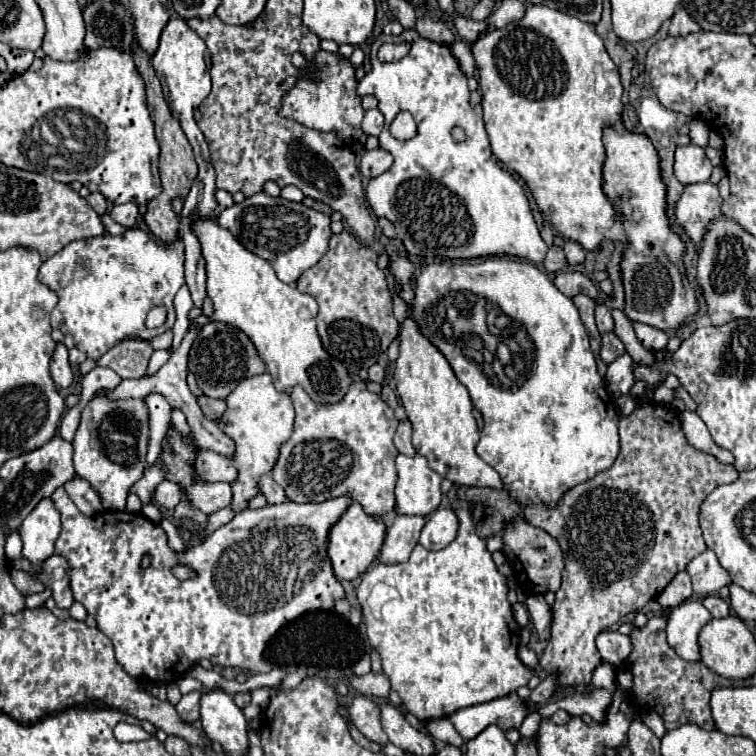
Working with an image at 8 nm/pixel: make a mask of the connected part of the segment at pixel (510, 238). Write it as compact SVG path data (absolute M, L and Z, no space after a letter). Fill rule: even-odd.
M415 29L403 31L399 37L391 37L391 35L381 35L381 37L377 37L375 43L371 45L371 71L359 81L357 93L359 93L361 97L363 97L363 95L375 95L375 97L379 99L379 111L385 115L385 125L383 125L383 131L381 131L381 135L379 135L379 143L381 143L381 149L389 151L389 153L393 155L393 159L395 159L389 171L385 171L383 175L379 175L379 177L375 177L375 179L369 181L369 185L367 185L367 189L365 189L367 201L369 201L369 205L371 205L371 209L373 209L373 213L375 213L377 217L385 217L385 219L389 219L389 221L395 225L397 237L403 241L403 245L405 245L405 249L409 251L409 255L415 255L415 257L429 257L429 255L435 255L435 257L441 257L441 259L477 259L477 257L487 257L487 255L513 255L513 257L521 257L521 259L527 259L527 261L533 261L533 263L541 263L541 261L545 259L547 245L545 245L545 241L541 239L539 229L537 229L537 225L535 225L535 219L533 219L533 213L531 213L531 207L529 207L525 189L519 185L519 181L517 181L509 171L505 171L497 161L491 159L493 153L491 153L491 147L489 147L487 131L485 131L485 127L483 127L483 109L481 109L481 105L471 105L471 101L469 101L467 77L463 75L463 71L461 71L457 59L453 57L453 53L451 53L451 49L449 49L447 45L441 45L441 43L423 39ZM383 43L411 43L411 49L409 49L409 53L407 53L403 59L399 59L399 61L381 63L381 61L377 59L377 51L379 51L379 47L381 47ZM403 109L407 109L407 111L413 115L413 119L415 119L415 123L417 123L417 127L419 127L419 135L413 137L413 139L409 139L409 141L397 141L397 139L393 139L393 135L389 133L391 121L393 121L395 115L397 115L399 111L403 111ZM455 125L463 127L465 133L467 133L467 139L465 139L463 143L455 143L455 141L451 139L451 129L453 129Z

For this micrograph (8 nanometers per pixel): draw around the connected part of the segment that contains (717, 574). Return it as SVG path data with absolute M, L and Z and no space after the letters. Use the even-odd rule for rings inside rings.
M705 551L697 557L693 557L685 571L691 577L693 583L693 591L697 595L711 595L717 593L723 585L731 583L729 573L719 565L719 559L715 557L713 551Z

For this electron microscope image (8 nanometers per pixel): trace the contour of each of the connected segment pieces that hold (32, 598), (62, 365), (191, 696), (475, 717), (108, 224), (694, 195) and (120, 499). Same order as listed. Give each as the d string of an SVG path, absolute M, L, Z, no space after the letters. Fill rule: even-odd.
M45 589L42 593L31 594L25 597L25 604L27 608L34 609L42 606L46 599L52 596L50 589Z
M57 343L51 357L51 377L59 387L69 387L73 383L73 371L67 359L67 347L63 343Z
M193 691L181 697L181 701L175 705L177 715L181 717L183 723L193 723L199 719L199 699L201 699L203 691Z
M511 693L501 699L459 709L449 719L459 731L459 735L465 741L469 741L489 725L499 725L503 731L507 731L509 727L519 727L527 713L529 713L527 701L519 699L517 693Z
M105 213L101 216L101 220L103 225L105 225L105 231L109 233L109 235L123 235L127 229L125 227L121 227L119 223L115 223L109 213Z
M711 181L685 185L677 203L675 203L675 219L685 229L687 237L695 243L697 251L701 249L703 235L707 233L707 225L721 217L721 195L717 185Z
M107 393L93 397L81 411L79 429L73 439L73 467L77 475L85 477L97 491L105 511L124 511L129 489L137 483L147 467L147 441L149 441L149 409L143 399L109 399Z

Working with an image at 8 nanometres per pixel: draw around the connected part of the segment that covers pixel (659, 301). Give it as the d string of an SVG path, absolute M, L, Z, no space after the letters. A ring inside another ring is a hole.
M613 127L605 129L603 135L603 143L607 149L607 161L605 161L605 193L611 199L621 199L621 209L625 213L625 231L629 237L629 249L623 257L621 269L623 269L623 287L625 287L625 315L633 321L657 327L665 333L669 331L677 331L677 327L681 327L687 317L691 317L697 311L697 299L695 299L695 291L689 285L687 277L685 277L685 269L683 263L677 261L673 263L671 259L683 259L683 251L685 251L685 243L679 239L679 235L675 235L669 227L667 221L667 213L665 213L665 183L661 181L661 171L659 171L659 155L651 143L649 137L645 135L637 135L637 133L623 133L619 135ZM633 211L641 211L641 219L635 221L631 217Z

